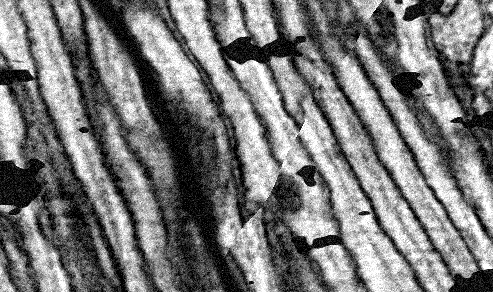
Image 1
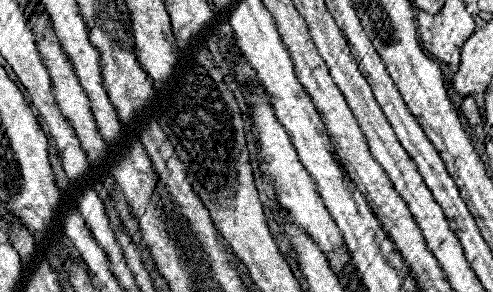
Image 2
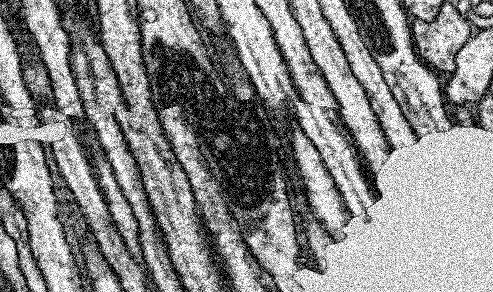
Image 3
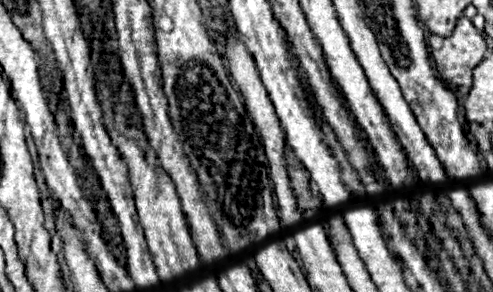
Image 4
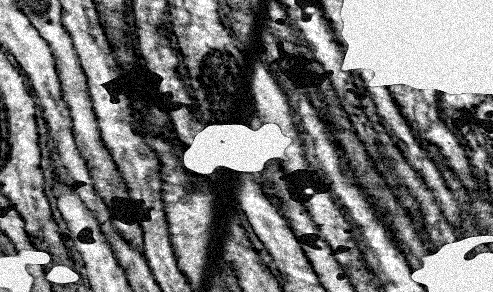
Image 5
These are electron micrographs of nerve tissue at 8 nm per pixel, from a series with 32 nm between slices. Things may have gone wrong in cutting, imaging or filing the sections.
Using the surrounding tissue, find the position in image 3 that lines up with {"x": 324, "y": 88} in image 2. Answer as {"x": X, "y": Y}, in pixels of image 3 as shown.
{"x": 319, "y": 94}

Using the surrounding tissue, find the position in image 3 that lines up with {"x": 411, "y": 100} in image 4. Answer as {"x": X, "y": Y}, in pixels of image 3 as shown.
{"x": 393, "y": 84}

